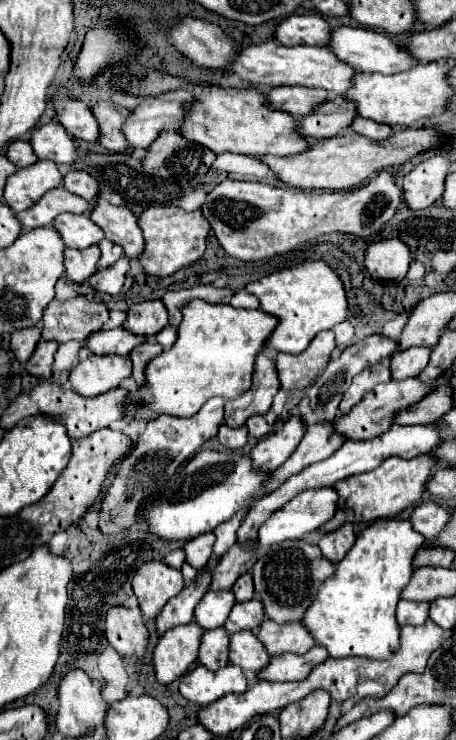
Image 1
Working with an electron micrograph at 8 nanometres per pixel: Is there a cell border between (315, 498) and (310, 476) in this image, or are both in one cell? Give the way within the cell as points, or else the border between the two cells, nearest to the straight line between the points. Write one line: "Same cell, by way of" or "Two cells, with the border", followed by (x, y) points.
Two cells, with the border (257, 547), (259, 527), (264, 525), (264, 522), (274, 512), (277, 512), (277, 509), (285, 505), (287, 501), (309, 489), (334, 487)

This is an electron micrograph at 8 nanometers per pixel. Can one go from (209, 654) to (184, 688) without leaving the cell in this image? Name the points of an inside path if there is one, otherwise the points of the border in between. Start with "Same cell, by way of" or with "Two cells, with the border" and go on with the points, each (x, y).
Two cells, with the border (197, 663), (214, 672), (226, 667), (229, 663)

